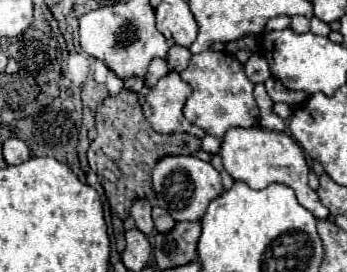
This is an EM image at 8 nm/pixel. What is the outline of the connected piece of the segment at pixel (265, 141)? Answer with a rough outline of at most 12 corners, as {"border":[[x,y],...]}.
{"border":[[263,127],[229,129],[225,171],[251,189],[287,185],[329,219],[307,185],[303,149]]}

